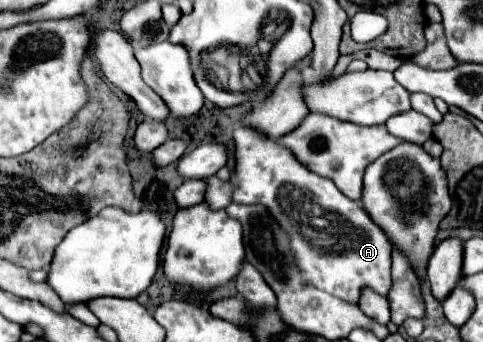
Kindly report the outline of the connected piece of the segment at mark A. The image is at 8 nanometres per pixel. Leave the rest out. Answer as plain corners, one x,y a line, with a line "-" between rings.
237,127
233,133
235,141
235,167
231,173
233,183
233,203
237,205
265,205
269,215
277,221
277,225
289,235
289,247
295,257
295,265
299,267
303,281
317,289
331,293
333,297
345,303
359,303
361,291
365,287
373,289
379,295
387,295
391,285
391,243
385,233
371,221
371,217
361,209
361,205
349,197
345,197
333,181
323,179
309,169
301,167
301,163
289,153
289,149
275,143
275,139
267,139
249,127

